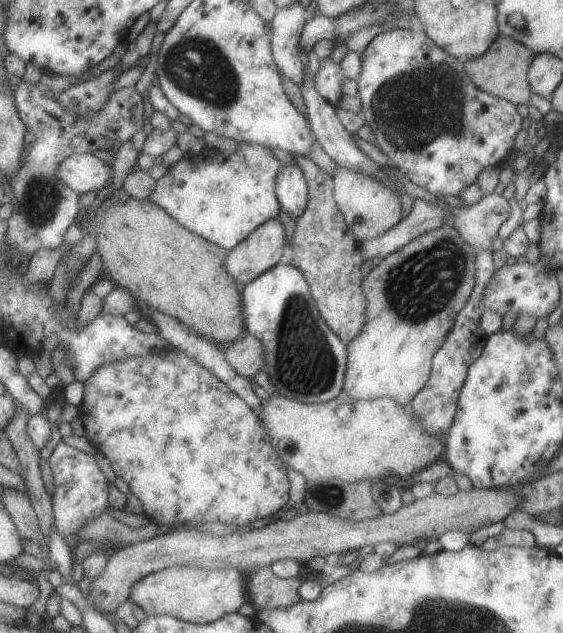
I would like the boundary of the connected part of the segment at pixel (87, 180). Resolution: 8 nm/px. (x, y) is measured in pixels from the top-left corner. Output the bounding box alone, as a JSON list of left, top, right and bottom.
[58,153,112,195]

